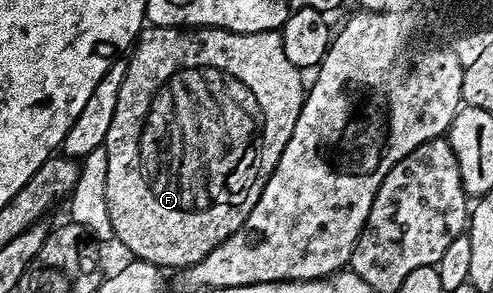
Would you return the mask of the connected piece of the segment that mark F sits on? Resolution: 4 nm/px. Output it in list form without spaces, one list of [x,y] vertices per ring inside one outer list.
[[[201,26],[143,27],[126,60],[124,82],[120,82],[120,98],[116,98],[116,114],[112,114],[112,126],[108,126],[104,145],[108,154],[107,204],[114,240],[122,243],[131,252],[131,257],[155,264],[160,270],[181,270],[200,262],[209,252],[216,250],[224,238],[240,230],[240,226],[244,226],[244,218],[248,218],[252,206],[256,206],[272,170],[280,162],[280,154],[284,154],[288,138],[292,138],[296,118],[300,118],[300,110],[306,100],[307,89],[304,84],[302,88],[302,76],[300,69],[288,62],[288,54],[284,54],[282,33],[278,30],[230,32],[226,28]]]

